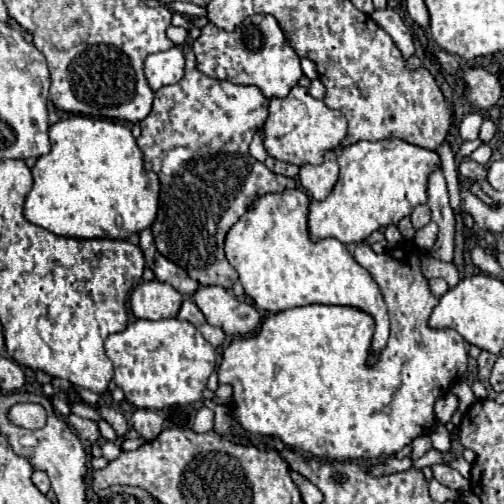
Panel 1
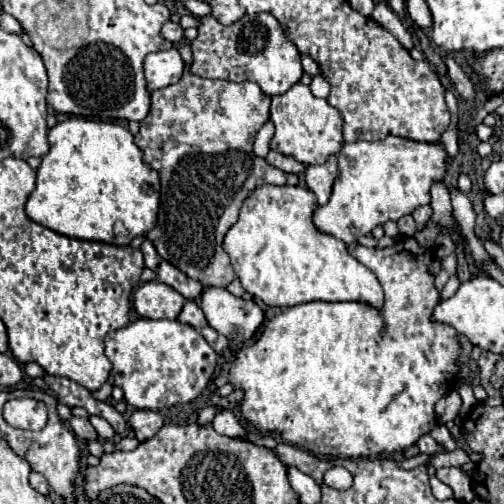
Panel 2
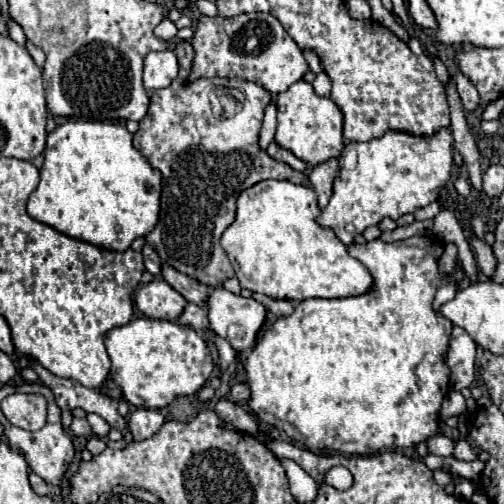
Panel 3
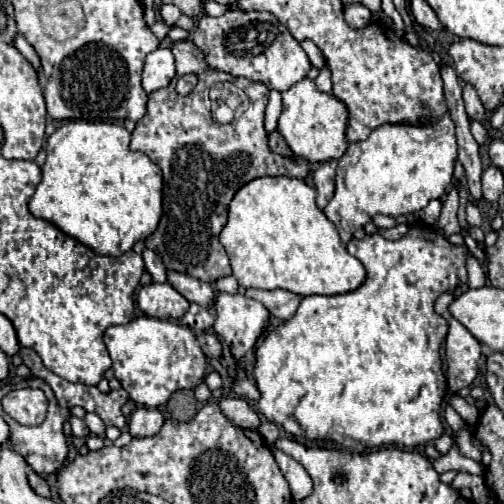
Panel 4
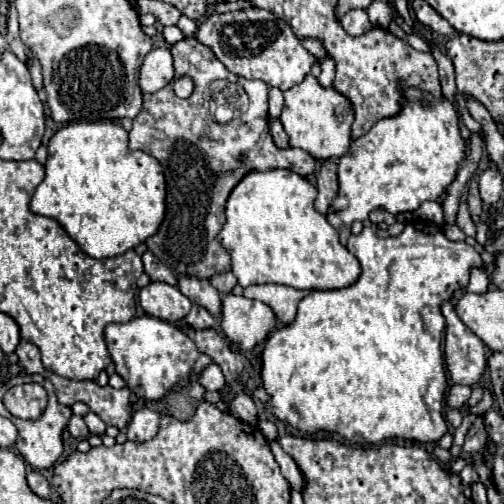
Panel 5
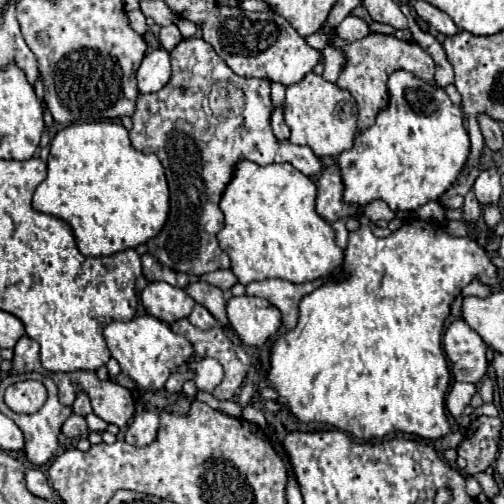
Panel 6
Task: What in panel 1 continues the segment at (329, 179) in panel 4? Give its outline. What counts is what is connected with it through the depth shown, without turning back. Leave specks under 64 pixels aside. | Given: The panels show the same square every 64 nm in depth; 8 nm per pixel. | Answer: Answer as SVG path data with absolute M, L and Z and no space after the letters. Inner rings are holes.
M326 152L324 162L318 166L304 164L300 168L300 182L314 200L324 200L332 192L336 180L338 180L336 152Z

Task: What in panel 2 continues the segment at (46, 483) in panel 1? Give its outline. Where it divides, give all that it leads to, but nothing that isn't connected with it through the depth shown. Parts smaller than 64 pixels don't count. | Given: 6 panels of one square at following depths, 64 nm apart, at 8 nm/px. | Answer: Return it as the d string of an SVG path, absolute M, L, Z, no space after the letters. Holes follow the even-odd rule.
M32 472L32 474L30 474L30 484L32 484L32 488L34 488L36 492L40 492L40 494L48 494L48 490L50 490L48 480L46 480L42 474L38 474L38 472Z

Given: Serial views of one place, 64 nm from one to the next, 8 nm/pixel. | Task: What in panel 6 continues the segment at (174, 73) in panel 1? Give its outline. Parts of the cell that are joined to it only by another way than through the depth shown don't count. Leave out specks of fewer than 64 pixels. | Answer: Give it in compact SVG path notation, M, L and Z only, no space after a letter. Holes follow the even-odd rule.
M162 48L148 52L136 72L140 94L158 92L168 84L168 80L170 80L170 54Z

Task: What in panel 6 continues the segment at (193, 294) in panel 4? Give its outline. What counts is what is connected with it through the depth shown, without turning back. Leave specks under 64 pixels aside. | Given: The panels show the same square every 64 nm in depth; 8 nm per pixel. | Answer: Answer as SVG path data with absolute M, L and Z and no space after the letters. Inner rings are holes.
M194 282L186 288L186 292L198 302L202 304L204 308L208 308L208 312L212 312L212 316L224 326L228 328L228 318L226 318L226 312L224 312L224 304L228 302L224 292L216 286L210 286L206 282Z

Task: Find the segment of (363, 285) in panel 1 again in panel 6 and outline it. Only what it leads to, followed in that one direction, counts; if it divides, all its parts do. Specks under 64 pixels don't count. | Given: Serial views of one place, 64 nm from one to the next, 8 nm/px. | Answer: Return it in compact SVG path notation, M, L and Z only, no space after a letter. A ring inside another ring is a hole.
M240 160L240 164L236 164L232 180L226 184L220 198L220 210L224 212L224 228L218 232L218 244L230 256L232 272L242 284L266 278L282 278L294 284L302 284L320 276L334 276L340 272L344 252L334 242L332 226L316 214L314 200L316 184L292 164L258 166L250 160Z

